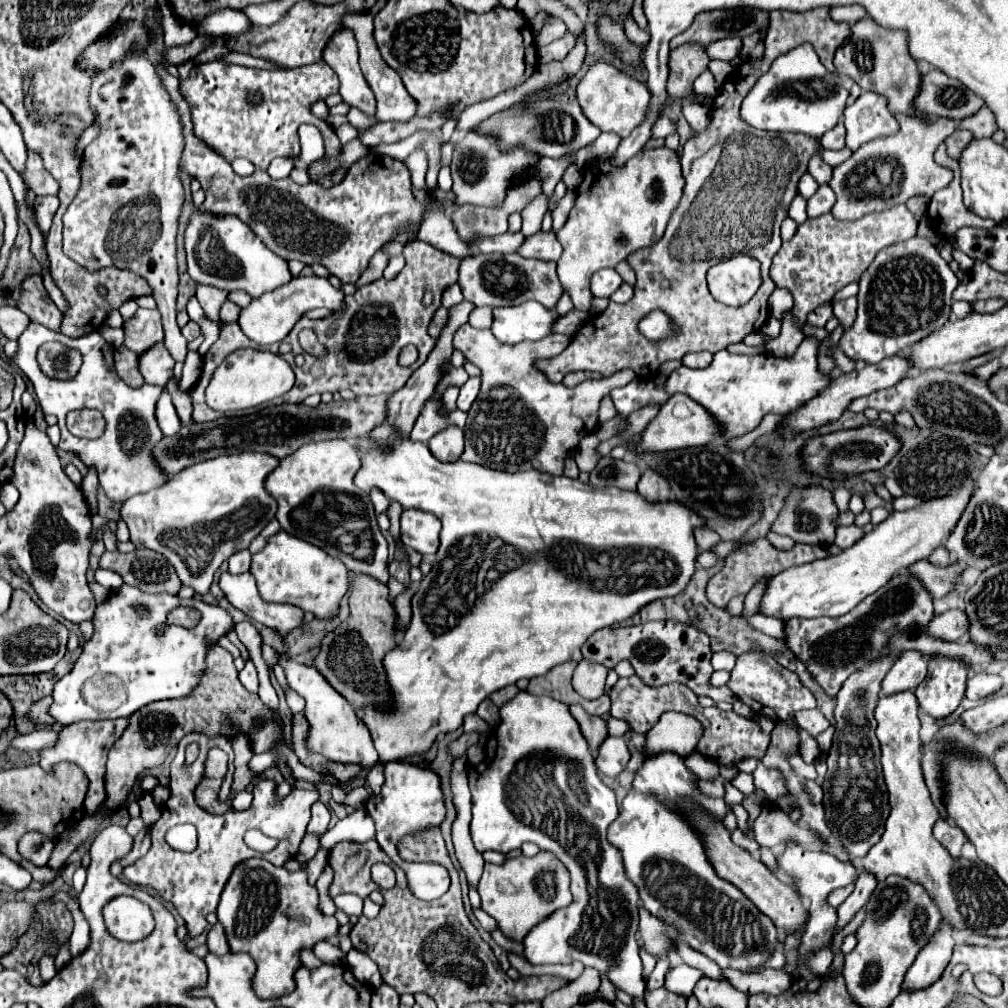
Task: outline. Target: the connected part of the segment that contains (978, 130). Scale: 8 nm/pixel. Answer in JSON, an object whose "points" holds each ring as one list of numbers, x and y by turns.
{"points":[[983,106,975,116,961,120,961,128,971,130,975,138,991,138,999,126,995,122,995,114]]}

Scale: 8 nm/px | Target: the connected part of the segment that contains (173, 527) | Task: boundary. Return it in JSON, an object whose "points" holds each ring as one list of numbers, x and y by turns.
{"points":[[257,452,229,454,193,464,171,476,163,486,143,494,135,494,125,500,119,508,119,518,127,524,131,532,131,542,135,542,137,546,143,544,149,550,163,554,175,566,181,582,195,588,195,592,201,596,209,590,213,574,221,568,221,564,229,560,229,556,233,556,235,552,245,550,251,540,265,528,265,524,275,518,277,504,265,492,263,482,267,474,277,468,277,464,279,460,275,460,273,456,263,456]]}

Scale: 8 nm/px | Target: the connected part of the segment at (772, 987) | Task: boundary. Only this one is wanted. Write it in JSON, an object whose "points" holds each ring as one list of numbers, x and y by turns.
{"points":[[765,968,763,972,751,972,751,974,743,972,723,972,723,974,729,978,733,986,737,986,745,994,761,994,761,992,783,994,793,982,791,974,775,968]]}

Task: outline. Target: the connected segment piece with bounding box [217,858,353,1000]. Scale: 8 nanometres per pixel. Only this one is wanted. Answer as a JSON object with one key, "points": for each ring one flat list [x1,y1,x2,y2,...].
{"points":[[249,858,235,866,227,880,217,906,217,918,225,928,231,952,249,954,257,970,251,986,259,998,281,998,295,990,295,972,301,968,301,950,313,948,331,936,339,938,345,954,352,949,349,936,339,934,335,916,325,916,319,910,319,892,309,886,305,870,289,872,273,866,263,858]]}

